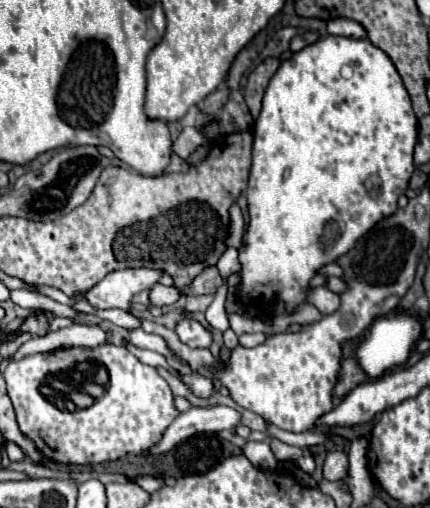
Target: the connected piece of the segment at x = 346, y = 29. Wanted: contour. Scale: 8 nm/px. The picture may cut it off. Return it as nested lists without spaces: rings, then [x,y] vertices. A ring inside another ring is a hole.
[[[333,19],[327,23],[327,33],[345,37],[365,37],[365,29],[351,19]]]

